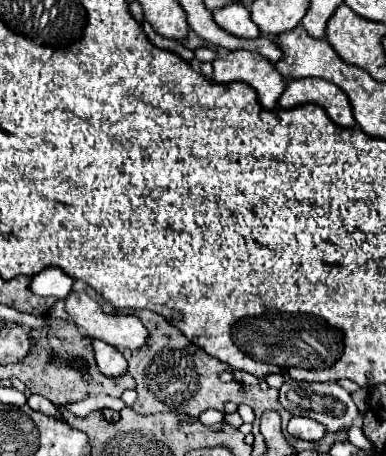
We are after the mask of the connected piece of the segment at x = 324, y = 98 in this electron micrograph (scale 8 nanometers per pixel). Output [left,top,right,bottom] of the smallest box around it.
[278,78,356,128]

